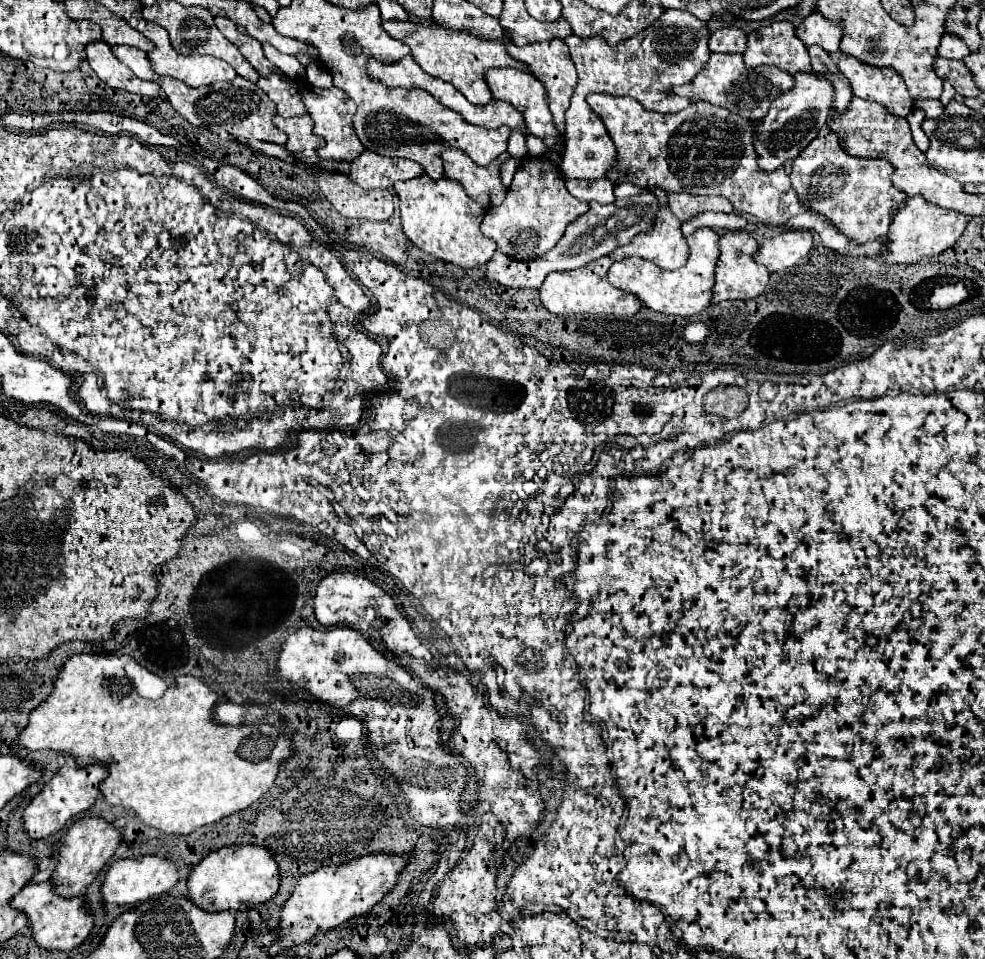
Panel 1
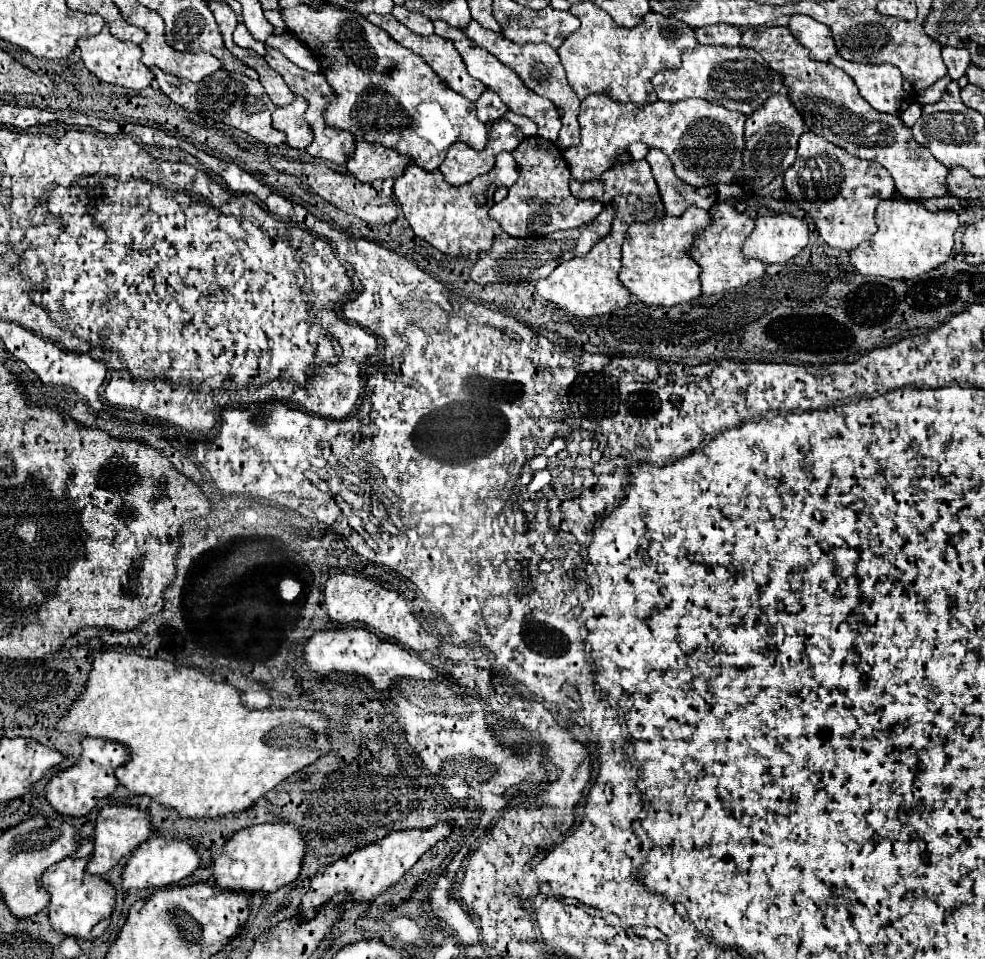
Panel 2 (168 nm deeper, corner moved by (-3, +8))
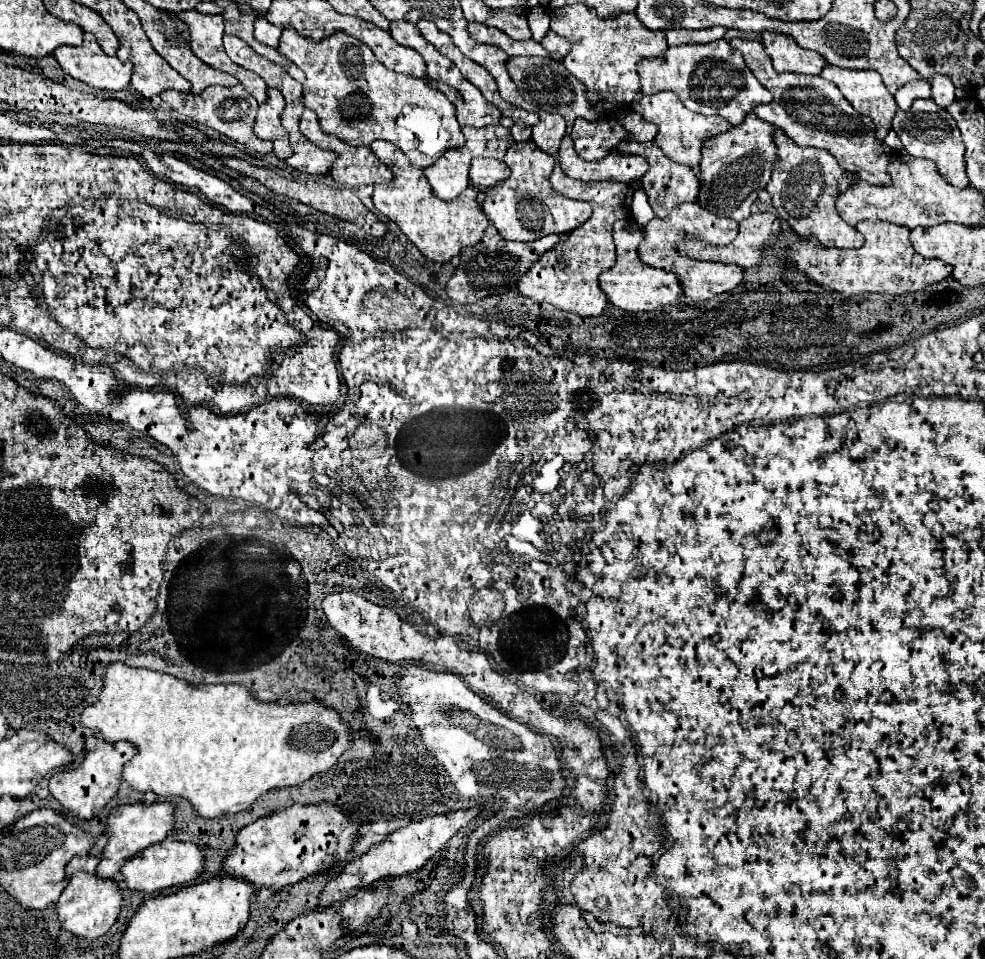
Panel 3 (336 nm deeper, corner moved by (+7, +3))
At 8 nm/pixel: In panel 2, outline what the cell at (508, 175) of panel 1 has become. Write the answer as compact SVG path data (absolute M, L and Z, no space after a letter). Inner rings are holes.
M511 152L498 154L492 172L482 176L480 182L474 180L462 186L450 186L440 170L426 172L412 162L404 174L394 180L394 198L402 206L402 212L418 238L426 240L444 254L470 256L472 252L478 254L482 250L490 250L494 244L494 232L498 224L488 218L488 198L492 198L500 186L510 188L518 177L519 172Z

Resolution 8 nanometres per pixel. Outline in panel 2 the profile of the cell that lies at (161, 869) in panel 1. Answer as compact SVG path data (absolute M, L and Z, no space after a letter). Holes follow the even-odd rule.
M152 836L148 842L142 842L134 854L128 858L122 870L122 888L124 890L146 890L146 888L164 888L168 884L180 882L182 878L190 876L200 866L198 854L182 840L166 838L166 836Z

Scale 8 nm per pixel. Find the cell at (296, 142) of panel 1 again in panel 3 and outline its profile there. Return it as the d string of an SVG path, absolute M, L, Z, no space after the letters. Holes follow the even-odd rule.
M268 87L268 99L258 107L254 121L256 137L270 139L274 143L274 153L278 159L286 159L288 155L292 155L292 149L288 147L288 133L280 123L282 109L284 109L284 99L280 91Z

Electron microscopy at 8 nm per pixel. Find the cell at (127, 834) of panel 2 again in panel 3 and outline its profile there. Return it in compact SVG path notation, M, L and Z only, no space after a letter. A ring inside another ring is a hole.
M156 801L152 805L132 803L132 805L120 805L112 809L108 815L108 827L106 827L106 835L110 841L104 847L102 861L96 869L98 875L112 879L128 859L136 857L146 847L164 841L174 827L174 809L176 809L174 801Z

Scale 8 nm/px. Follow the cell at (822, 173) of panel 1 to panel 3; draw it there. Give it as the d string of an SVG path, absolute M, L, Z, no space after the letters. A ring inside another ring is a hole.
M780 129L774 131L774 143L778 147L778 155L774 161L772 177L766 185L766 191L772 197L772 205L778 215L788 221L788 225L798 235L816 235L828 247L838 249L858 249L864 243L864 237L856 231L856 227L848 225L836 213L834 201L838 193L838 179L844 177L836 159L824 149L814 147L796 147Z

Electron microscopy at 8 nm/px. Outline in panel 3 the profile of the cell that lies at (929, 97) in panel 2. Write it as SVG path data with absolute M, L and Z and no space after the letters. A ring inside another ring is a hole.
M924 79L906 83L900 91L896 91L894 97L896 97L898 107L906 109L906 107L912 105L914 99L918 99L918 97L930 97L930 83L924 83Z

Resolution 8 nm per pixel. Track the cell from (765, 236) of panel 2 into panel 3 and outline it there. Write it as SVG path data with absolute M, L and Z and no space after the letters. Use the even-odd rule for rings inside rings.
M752 213L748 219L738 223L738 237L728 243L728 245L712 245L708 241L702 239L692 239L692 237L684 237L680 243L676 243L676 251L684 257L690 259L700 259L700 261L716 261L716 263L734 263L742 269L754 267L756 263L760 263L760 255L762 255L762 247L764 243L780 233L780 221L778 217L774 217L772 213Z

